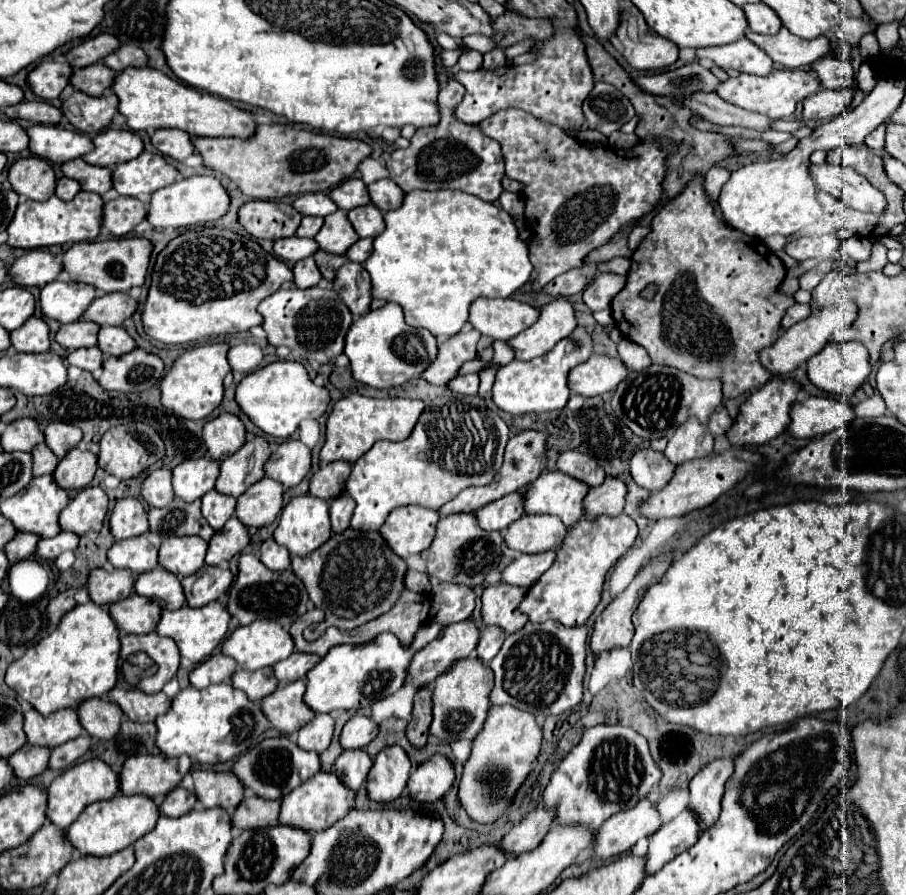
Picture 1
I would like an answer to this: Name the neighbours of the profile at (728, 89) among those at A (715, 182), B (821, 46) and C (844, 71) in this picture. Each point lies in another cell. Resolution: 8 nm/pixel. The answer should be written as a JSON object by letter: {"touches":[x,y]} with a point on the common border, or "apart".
{"A":"apart","B":{"touches":[793,68]},"C":{"touches":[815,76]}}

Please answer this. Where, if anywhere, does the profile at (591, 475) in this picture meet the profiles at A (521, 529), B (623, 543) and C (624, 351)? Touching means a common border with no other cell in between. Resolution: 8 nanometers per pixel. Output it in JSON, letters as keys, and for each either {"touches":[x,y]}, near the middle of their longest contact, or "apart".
{"A":"apart","B":"apart","C":"apart"}

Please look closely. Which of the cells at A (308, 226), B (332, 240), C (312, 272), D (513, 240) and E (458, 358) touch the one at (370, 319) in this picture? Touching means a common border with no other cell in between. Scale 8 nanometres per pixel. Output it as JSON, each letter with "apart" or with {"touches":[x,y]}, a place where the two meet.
{"A":"apart","B":"apart","C":"apart","D":{"touches":[410,324]},"E":{"touches":[433,361]}}

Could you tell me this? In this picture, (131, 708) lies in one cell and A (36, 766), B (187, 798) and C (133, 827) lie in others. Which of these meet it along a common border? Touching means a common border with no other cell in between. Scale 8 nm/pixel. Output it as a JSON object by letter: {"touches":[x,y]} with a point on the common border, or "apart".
{"A":"apart","B":"apart","C":"apart"}

